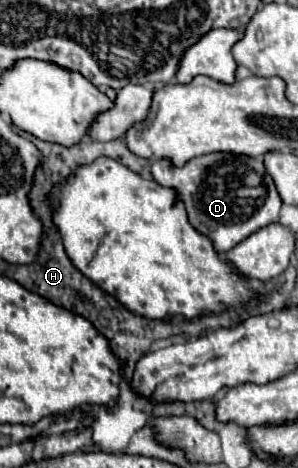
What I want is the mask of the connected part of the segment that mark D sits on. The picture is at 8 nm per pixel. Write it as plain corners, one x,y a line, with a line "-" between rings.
210,153
190,159
184,167
160,159
154,161
152,175
162,187
178,191
178,199
184,201
190,223
214,241
218,253
230,251
254,231
278,221
282,199
264,163
258,159
232,153

